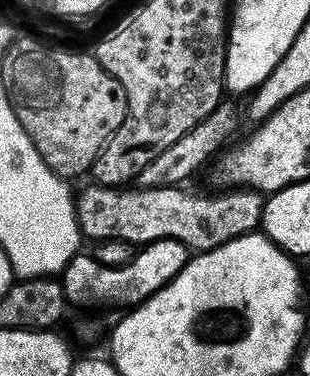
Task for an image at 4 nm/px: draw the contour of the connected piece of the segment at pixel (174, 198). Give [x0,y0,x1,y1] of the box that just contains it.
[75,183,265,251]

